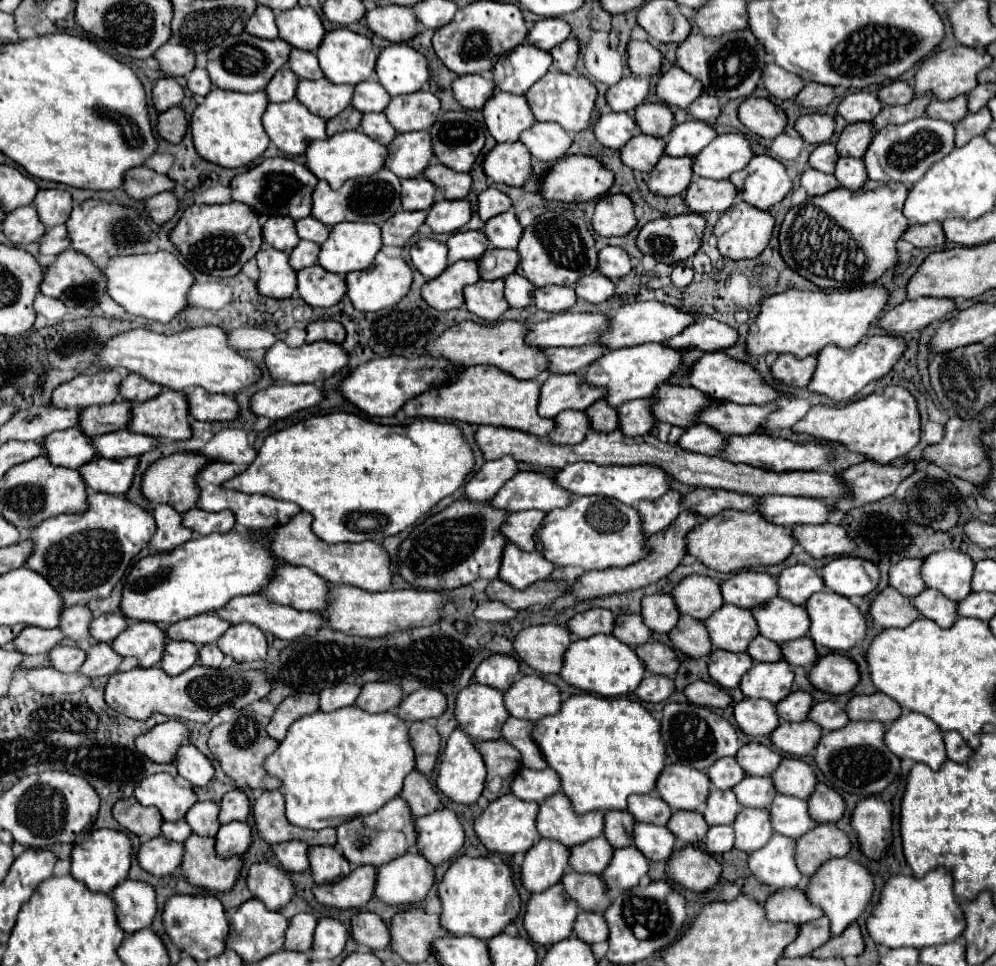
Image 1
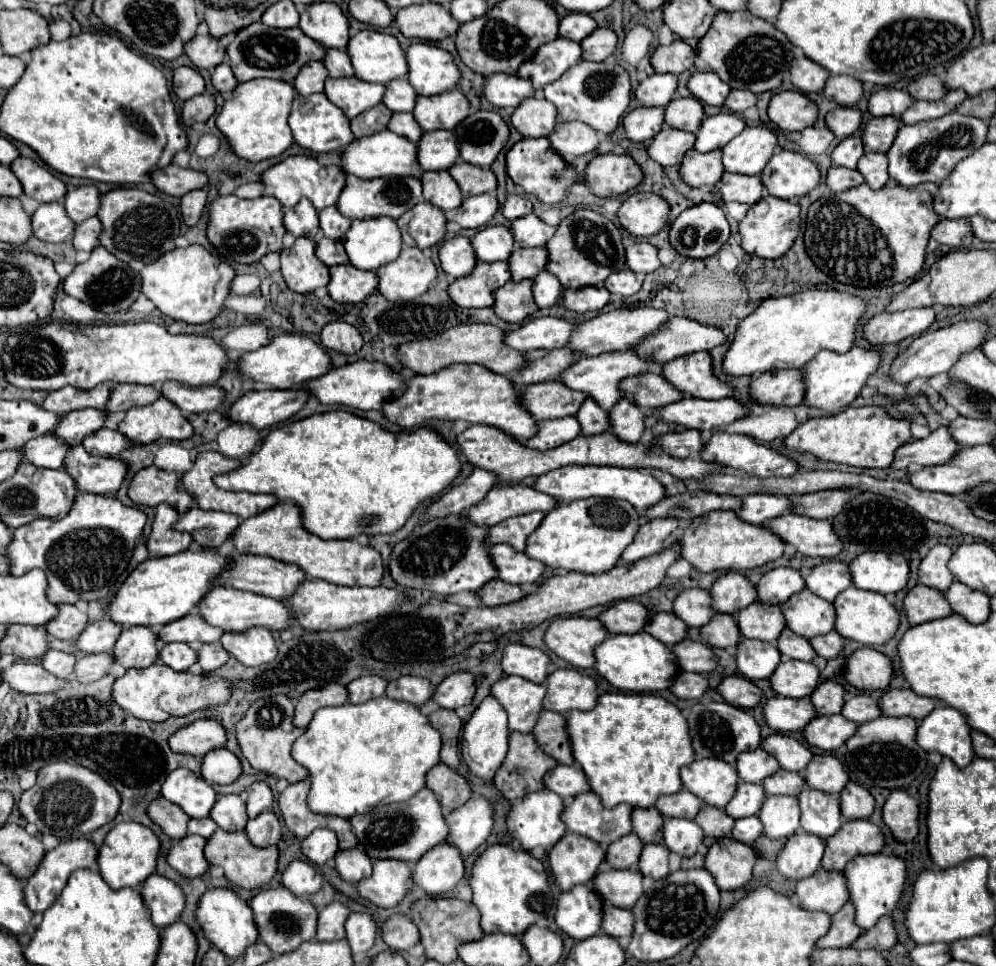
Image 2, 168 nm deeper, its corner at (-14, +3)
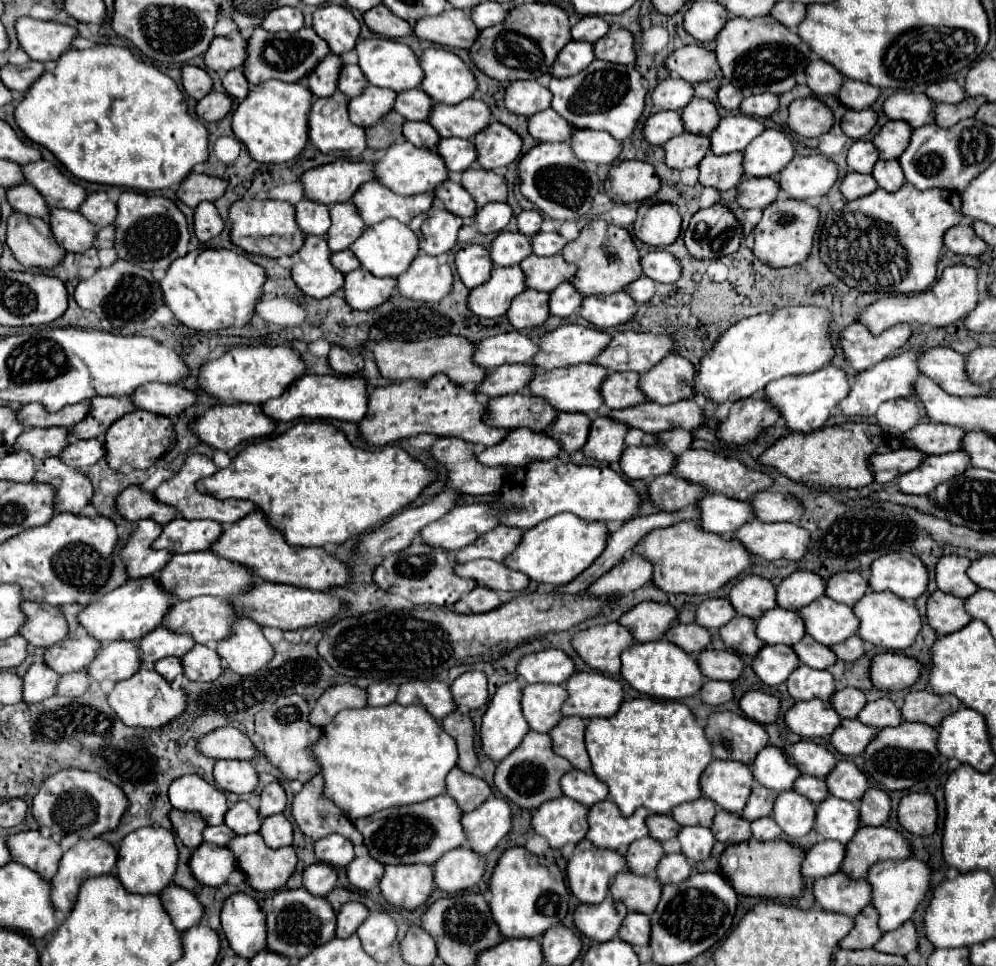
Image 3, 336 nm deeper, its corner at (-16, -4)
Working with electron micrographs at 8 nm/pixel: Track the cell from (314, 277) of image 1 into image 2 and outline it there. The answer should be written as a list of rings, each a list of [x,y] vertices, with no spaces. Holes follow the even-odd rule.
[[[340,264],[330,268],[328,292],[336,302],[358,304],[378,288],[378,276],[374,272],[358,270],[352,264]]]

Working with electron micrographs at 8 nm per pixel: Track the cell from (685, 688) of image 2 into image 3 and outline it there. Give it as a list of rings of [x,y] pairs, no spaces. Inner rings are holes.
[[[708,681],[700,689],[700,699],[706,705],[722,705],[732,699],[732,685],[726,681]]]

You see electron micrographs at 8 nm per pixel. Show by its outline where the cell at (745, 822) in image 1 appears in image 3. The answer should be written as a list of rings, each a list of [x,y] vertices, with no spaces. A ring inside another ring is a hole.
[[[784,791],[778,795],[772,811],[772,819],[778,823],[784,835],[804,837],[814,823],[814,803],[796,795],[794,791]]]

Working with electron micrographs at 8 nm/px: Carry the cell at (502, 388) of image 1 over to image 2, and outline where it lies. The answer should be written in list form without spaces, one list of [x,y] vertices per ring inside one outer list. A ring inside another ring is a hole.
[[[450,364],[428,376],[408,376],[404,384],[402,396],[382,406],[384,418],[392,424],[396,422],[400,428],[414,428],[428,420],[464,420],[470,424],[494,426],[516,440],[526,440],[526,436],[536,434],[536,422],[520,404],[518,390],[512,386],[510,378],[480,368],[478,364]]]

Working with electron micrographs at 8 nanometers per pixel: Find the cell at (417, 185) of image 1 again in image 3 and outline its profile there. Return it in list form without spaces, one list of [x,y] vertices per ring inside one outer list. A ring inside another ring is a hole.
[[[446,179],[434,191],[436,199],[444,203],[444,207],[460,217],[472,217],[476,213],[476,203],[470,199],[470,193],[454,179]]]

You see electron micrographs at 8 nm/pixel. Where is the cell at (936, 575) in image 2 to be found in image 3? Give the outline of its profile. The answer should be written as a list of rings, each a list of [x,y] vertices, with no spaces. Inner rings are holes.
[[[944,555],[940,557],[936,565],[936,585],[940,591],[950,593],[954,597],[966,599],[972,595],[978,587],[968,579],[966,569],[970,565],[970,559],[962,555]]]

